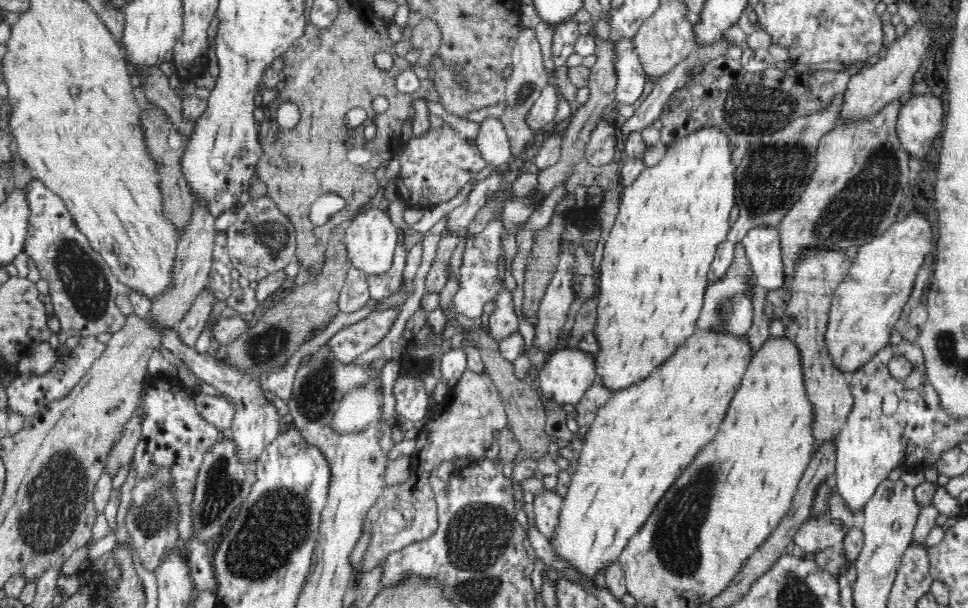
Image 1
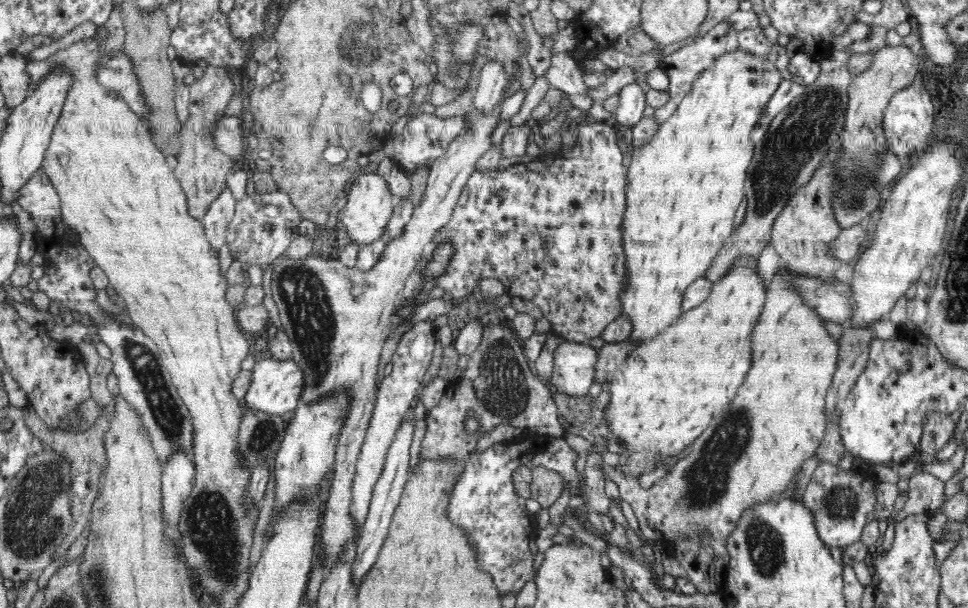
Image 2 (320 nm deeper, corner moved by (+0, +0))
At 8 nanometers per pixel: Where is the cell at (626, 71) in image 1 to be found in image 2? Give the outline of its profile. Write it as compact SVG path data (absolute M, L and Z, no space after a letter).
M637 82L626 84L619 92L618 112L615 118L619 129L632 129L643 118L647 102L642 87Z

